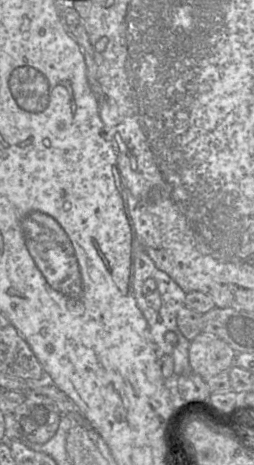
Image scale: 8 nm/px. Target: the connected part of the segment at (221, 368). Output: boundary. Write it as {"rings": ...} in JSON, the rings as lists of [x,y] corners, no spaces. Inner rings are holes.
{"rings":[[[201,333],[190,341],[189,363],[193,373],[203,379],[227,371],[234,365],[237,353],[223,340]]]}

